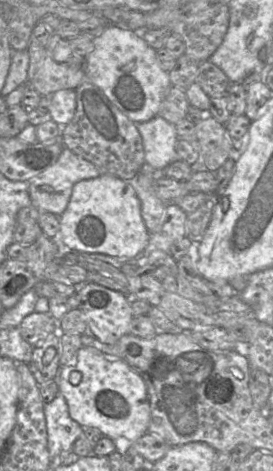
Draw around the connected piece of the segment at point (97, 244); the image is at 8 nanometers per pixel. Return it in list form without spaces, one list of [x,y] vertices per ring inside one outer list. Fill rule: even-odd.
[[[101,174],[77,182],[65,211],[59,216],[63,244],[74,252],[136,258],[147,251],[150,233],[141,214],[133,182]]]

